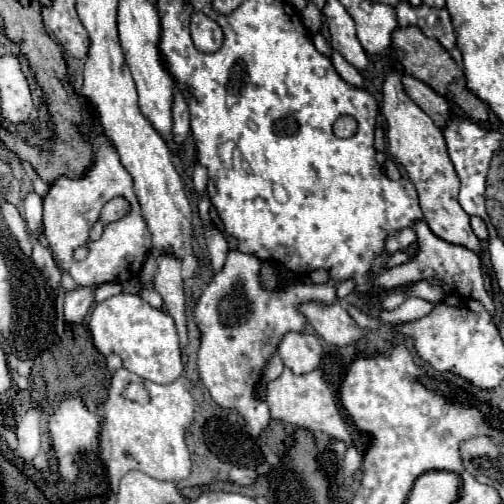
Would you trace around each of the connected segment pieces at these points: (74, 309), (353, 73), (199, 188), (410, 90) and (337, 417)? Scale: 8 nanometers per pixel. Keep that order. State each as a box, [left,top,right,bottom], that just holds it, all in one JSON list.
[[65,285,95,323],[331,51,363,87],[193,165,207,197],[401,71,449,127],[265,369,349,441]]

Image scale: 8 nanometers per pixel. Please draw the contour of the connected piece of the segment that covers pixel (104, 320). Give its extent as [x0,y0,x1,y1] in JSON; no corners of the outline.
[89,293,183,383]

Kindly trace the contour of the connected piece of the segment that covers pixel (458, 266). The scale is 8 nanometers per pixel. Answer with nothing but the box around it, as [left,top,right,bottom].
[371,219,495,315]

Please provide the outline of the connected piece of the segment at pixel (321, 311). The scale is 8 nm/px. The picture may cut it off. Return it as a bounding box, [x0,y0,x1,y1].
[297,301,361,347]

